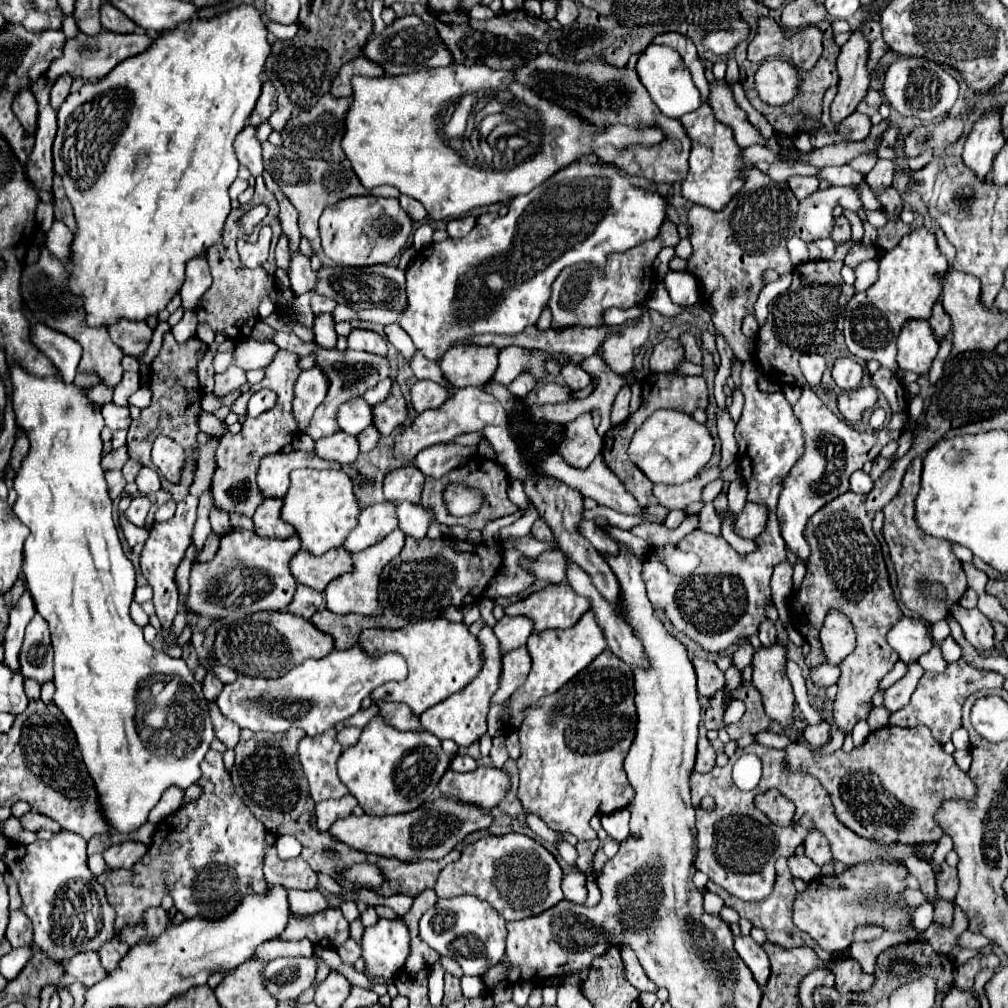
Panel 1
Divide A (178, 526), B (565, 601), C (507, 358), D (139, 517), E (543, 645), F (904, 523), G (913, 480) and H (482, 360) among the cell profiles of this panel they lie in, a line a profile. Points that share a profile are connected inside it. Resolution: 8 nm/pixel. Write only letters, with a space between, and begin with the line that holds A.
A
B
C
D
E
F G
H

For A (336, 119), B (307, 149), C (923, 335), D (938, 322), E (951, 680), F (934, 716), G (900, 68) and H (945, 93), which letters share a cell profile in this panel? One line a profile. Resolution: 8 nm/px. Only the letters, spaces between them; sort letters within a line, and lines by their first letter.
A B
C
D
E F
G H

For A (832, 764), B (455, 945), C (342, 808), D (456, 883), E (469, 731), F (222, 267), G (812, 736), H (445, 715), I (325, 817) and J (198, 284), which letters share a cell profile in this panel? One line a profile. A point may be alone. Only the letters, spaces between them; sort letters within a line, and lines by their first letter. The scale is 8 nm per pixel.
A
B
C I
D
E H
F
G
J

